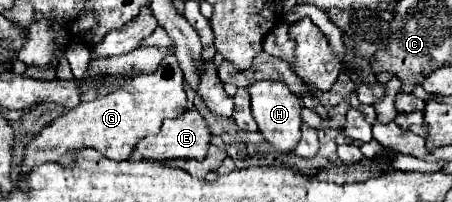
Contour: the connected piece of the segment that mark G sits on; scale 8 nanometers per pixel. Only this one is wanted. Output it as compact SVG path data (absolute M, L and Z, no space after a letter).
M170 53L158 65L156 73L144 73L124 83L96 101L80 103L62 117L46 125L28 145L20 163L20 177L28 175L36 165L42 163L60 163L68 167L74 151L96 149L104 157L114 161L126 161L132 157L136 143L142 137L156 135L164 119L174 119L186 111L186 93L184 93L184 75L176 57Z

